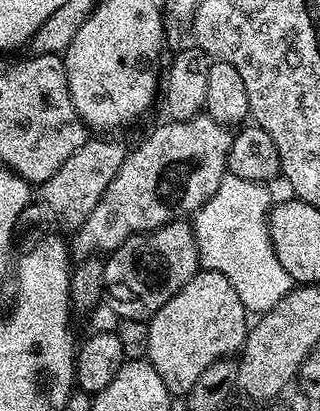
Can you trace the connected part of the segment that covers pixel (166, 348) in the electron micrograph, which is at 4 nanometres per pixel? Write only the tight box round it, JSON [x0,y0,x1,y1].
[146,269,249,395]

